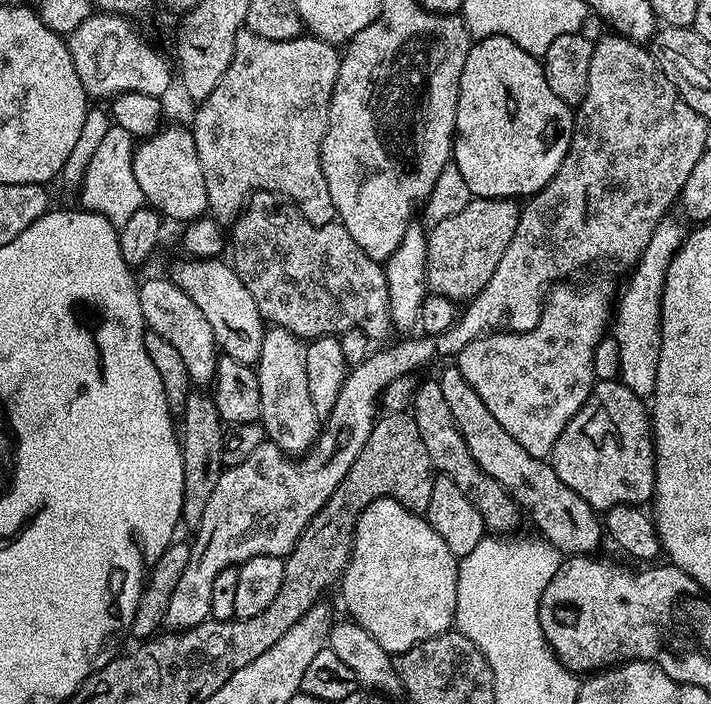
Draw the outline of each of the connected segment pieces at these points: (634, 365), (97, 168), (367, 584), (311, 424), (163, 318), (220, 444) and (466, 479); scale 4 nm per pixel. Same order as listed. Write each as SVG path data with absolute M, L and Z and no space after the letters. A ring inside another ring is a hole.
M671 212L662 217L646 250L633 267L634 272L616 304L612 334L619 344L620 380L641 398L651 397L656 391L658 358L661 357L661 298L666 270L673 261L673 255L684 244L689 231L681 213Z
M113 124L109 125L105 137L102 138L102 145L98 146L97 153L91 158L80 185L83 202L81 205L106 217L117 228L125 225L132 214L146 202L133 170L135 145L135 137L128 130Z
M378 498L366 506L358 518L358 526L352 543L352 557L338 589L344 595L347 615L364 629L389 654L403 654L415 644L449 631L456 622L458 602L458 557L442 542L438 530L428 525L419 512L412 512L394 498Z
M275 326L265 327L262 338L260 359L255 365L258 388L262 390L262 410L259 423L264 426L264 434L272 443L293 458L299 458L312 447L320 436L322 417L314 410L314 401L310 398L310 386L306 383L306 344L290 330Z
M175 279L148 280L139 285L140 305L144 315L144 323L151 331L162 334L178 354L182 354L182 362L186 362L189 381L196 386L208 386L216 379L216 361L218 345L210 322L206 322L206 314L198 310L194 298L177 286Z
M189 391L182 405L184 424L182 420L182 447L184 450L184 511L182 520L189 524L192 530L199 528L202 514L206 514L206 506L218 487L218 478L223 474L225 466L222 462L224 449L224 434L226 425L220 419L216 409L216 401L207 391ZM206 392L206 393L204 393Z
M432 378L425 384L417 387L410 401L410 415L418 426L418 432L422 434L422 440L426 442L426 454L430 454L430 462L439 475L450 478L462 494L482 514L482 522L485 529L492 534L512 534L522 521L522 509L512 495L502 485L478 466L454 422L450 412L450 405L442 394L442 386L439 379Z

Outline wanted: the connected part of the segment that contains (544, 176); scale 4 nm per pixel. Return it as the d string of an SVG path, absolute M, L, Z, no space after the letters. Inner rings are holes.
M506 36L484 37L475 41L472 49L466 54L466 66L462 66L462 78L460 79L460 91L454 96L454 111L456 113L456 130L452 142L452 160L462 170L462 178L466 178L466 184L470 186L473 197L476 198L502 198L503 200L516 200L531 198L544 189L558 174L558 166L562 166L562 158L566 158L568 147L572 141L572 129L574 127L573 105L562 102L554 90L550 90L550 82L546 82L544 65L537 57L527 53L522 46Z

